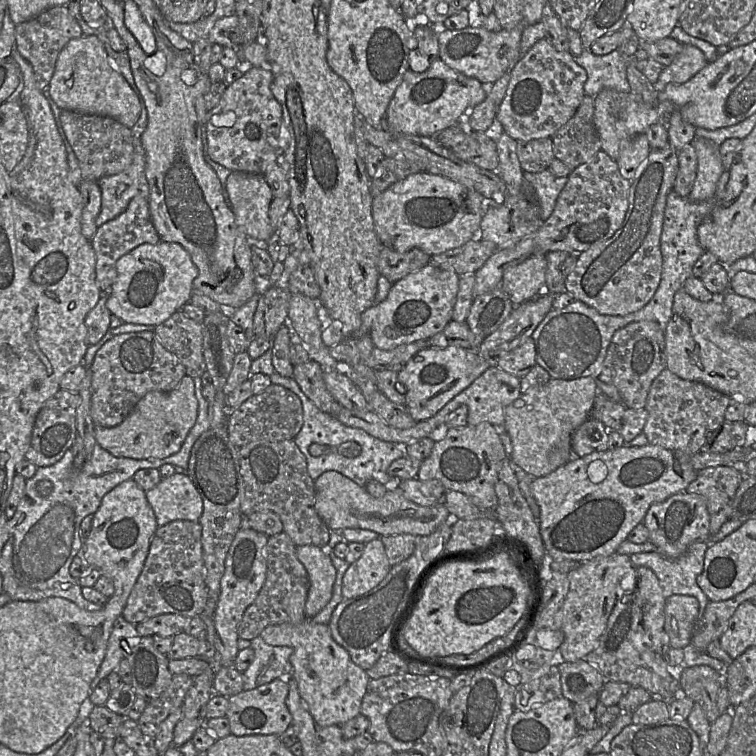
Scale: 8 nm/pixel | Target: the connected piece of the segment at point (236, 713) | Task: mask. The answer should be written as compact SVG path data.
M277 678L252 690L242 691L229 697L226 717L230 732L235 736L280 735L292 724L292 715L287 707L289 686L287 679Z

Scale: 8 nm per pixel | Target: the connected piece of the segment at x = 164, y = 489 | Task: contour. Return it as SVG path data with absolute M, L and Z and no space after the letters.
M175 472L146 491L158 527L174 520L199 521L203 512L201 495L186 472Z

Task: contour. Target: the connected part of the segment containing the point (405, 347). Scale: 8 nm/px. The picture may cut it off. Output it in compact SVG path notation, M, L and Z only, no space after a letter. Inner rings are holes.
M428 340L401 344L392 350L375 347L368 359L368 366L376 370L392 370L397 373L421 350L428 348Z

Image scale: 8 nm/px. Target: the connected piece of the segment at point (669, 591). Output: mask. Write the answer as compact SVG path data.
M695 542L677 558L667 558L657 551L629 556L634 567L647 567L655 573L665 599L672 595L690 595L697 598L700 618L710 602L696 582L703 571L708 546L707 542Z

